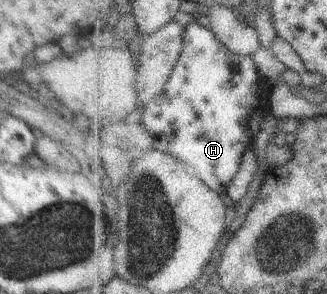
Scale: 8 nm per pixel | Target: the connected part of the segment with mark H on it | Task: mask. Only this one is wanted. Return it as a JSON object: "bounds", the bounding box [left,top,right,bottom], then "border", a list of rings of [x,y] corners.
{"bounds":[140,22,277,193],"border":[[[192,22],[184,33],[184,53],[172,73],[167,89],[140,115],[145,129],[153,138],[153,148],[174,155],[188,165],[191,172],[220,193],[227,193],[238,175],[246,151],[255,145],[264,119],[271,113],[270,95],[277,82],[262,77],[253,55],[238,55],[228,49],[213,28]]]}

